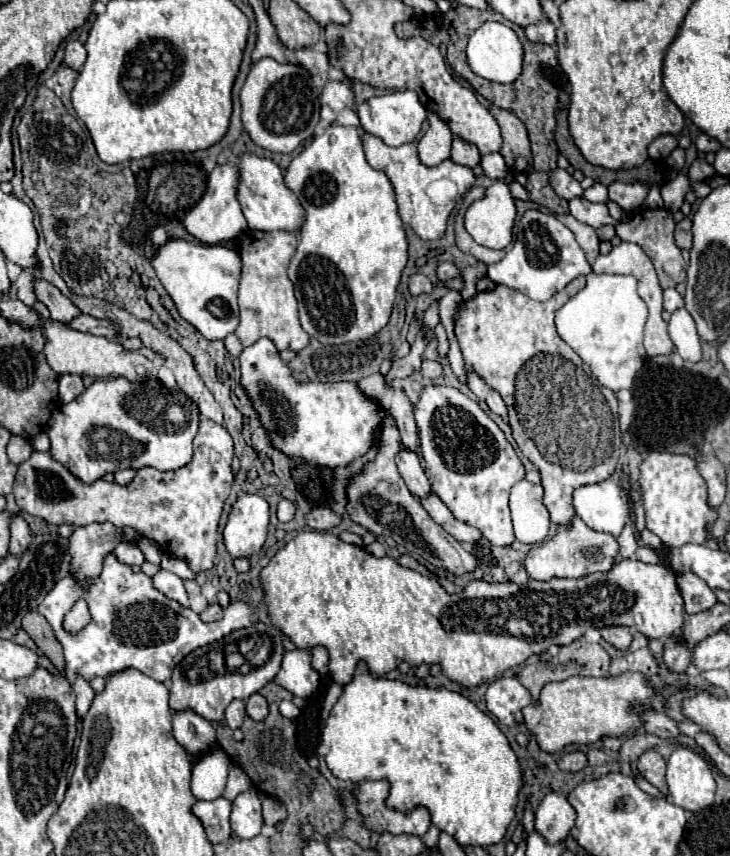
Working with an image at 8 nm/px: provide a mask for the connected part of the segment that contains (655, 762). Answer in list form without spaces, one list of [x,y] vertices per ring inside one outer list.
[[[654,750],[644,752],[638,758],[638,772],[652,786],[656,786],[664,796],[668,796],[668,786],[666,786],[666,778],[664,778],[664,774],[666,774],[666,762],[664,762],[664,758],[658,752],[654,752]]]

